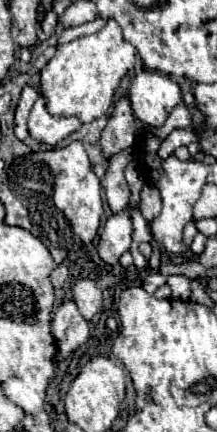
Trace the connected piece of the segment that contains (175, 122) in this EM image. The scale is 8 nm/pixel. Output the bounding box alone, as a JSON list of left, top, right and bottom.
[146,102,192,140]

